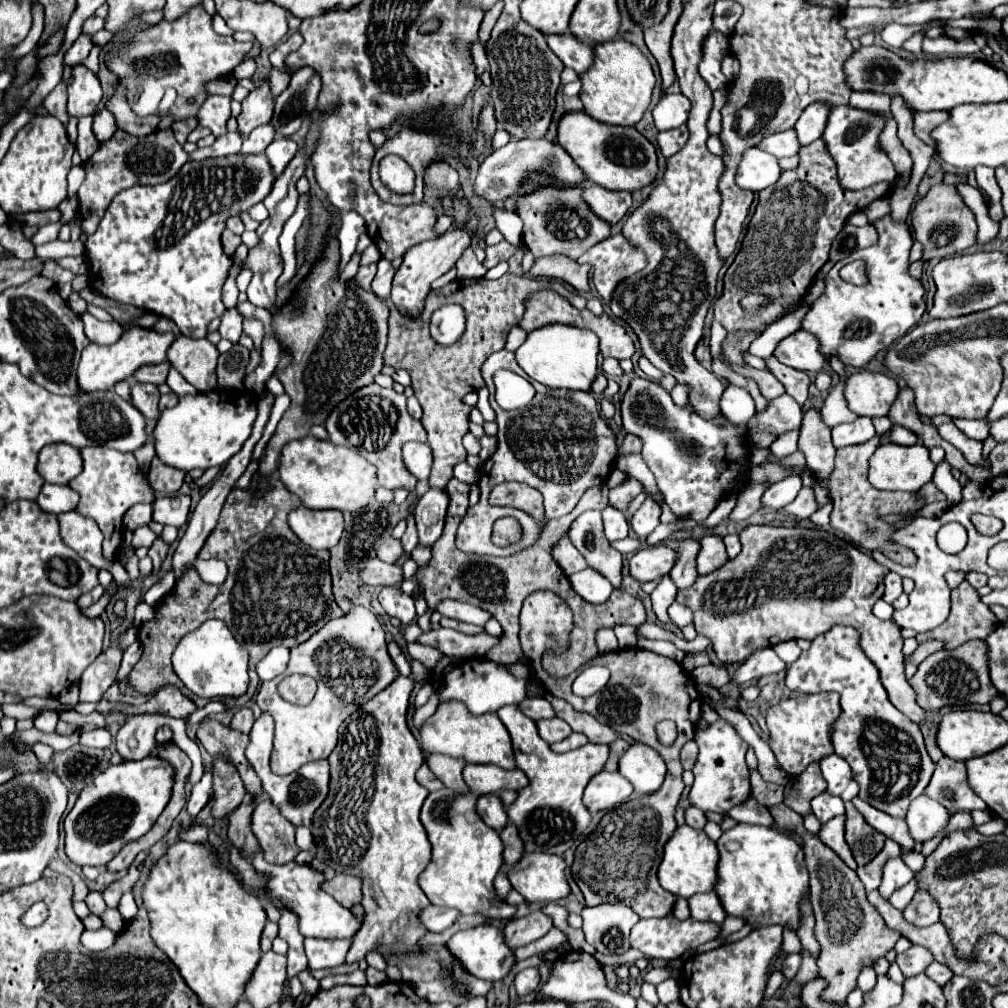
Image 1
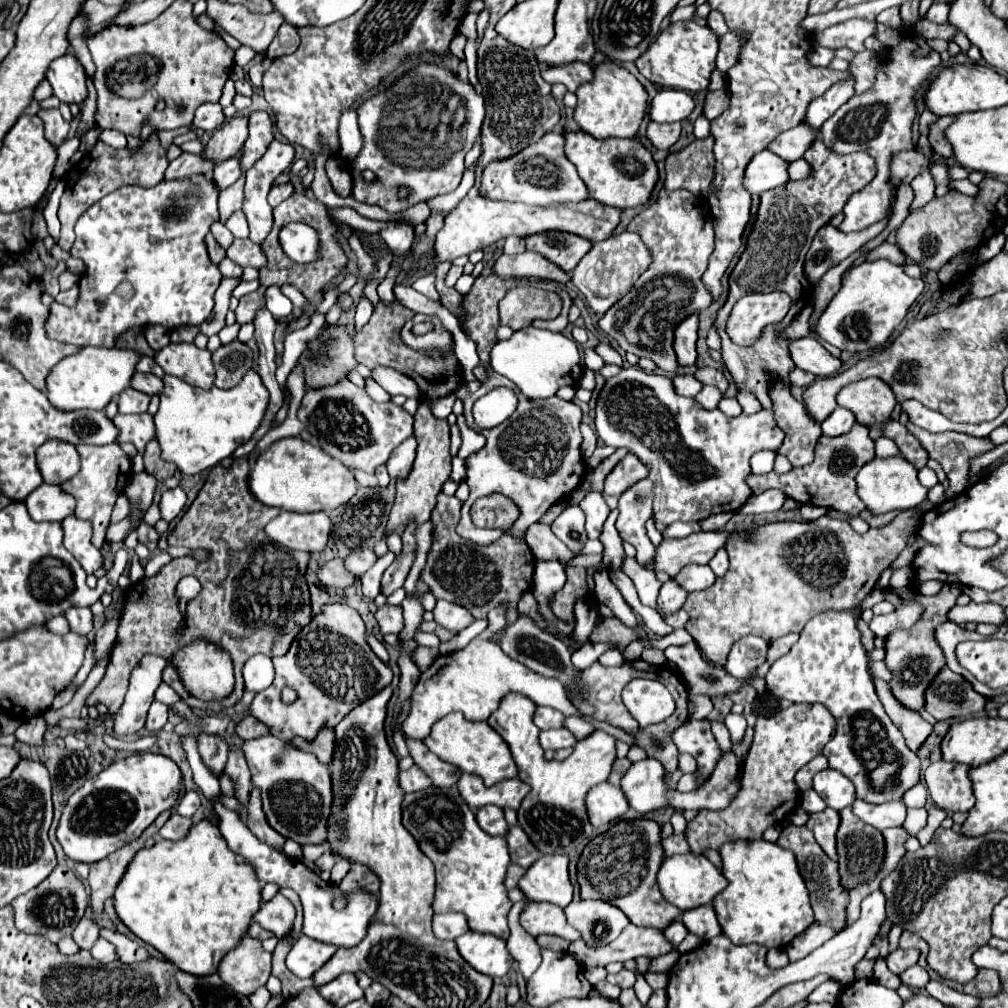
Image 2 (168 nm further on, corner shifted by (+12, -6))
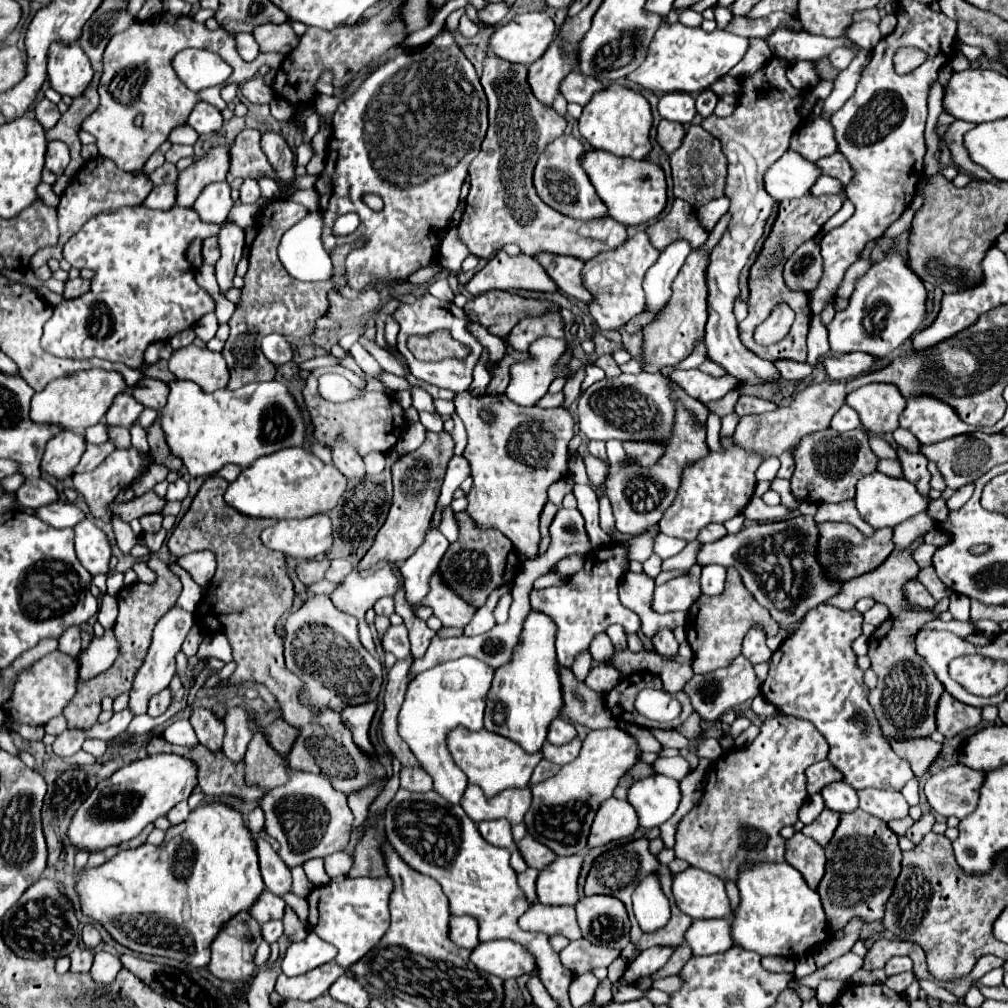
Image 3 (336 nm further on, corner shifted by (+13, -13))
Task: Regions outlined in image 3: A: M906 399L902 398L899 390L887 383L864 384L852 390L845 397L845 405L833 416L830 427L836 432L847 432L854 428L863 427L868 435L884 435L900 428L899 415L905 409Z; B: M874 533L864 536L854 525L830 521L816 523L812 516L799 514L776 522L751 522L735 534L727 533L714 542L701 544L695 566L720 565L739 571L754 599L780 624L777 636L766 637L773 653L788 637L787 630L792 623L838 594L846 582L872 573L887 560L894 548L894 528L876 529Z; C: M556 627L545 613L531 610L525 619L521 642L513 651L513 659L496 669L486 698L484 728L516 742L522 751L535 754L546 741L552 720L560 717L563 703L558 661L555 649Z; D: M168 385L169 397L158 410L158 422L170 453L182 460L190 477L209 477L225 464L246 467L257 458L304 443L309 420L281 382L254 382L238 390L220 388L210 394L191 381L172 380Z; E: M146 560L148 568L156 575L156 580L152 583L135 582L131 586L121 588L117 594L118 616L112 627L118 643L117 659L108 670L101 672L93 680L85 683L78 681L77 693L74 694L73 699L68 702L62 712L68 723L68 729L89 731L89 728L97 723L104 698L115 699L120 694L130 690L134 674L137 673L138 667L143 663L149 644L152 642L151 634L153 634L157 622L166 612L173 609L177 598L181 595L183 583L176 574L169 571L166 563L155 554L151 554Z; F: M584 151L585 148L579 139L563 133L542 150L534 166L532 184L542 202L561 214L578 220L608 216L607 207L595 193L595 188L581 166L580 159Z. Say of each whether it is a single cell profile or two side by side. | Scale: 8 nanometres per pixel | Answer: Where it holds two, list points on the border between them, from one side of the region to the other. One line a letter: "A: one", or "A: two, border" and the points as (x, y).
A: two, border (845, 405), (848, 405), (857, 414), (862, 426)
B: two, border (816, 523), (815, 557), (823, 570), (823, 574), (829, 580), (835, 580), (841, 585)
C: one
D: one
E: one
F: one

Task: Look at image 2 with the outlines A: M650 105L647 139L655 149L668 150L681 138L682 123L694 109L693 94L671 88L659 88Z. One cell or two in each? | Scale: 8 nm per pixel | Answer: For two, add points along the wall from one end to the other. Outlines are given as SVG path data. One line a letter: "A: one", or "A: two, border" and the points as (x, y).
A: two, border (651, 120), (656, 122), (679, 121), (681, 123)

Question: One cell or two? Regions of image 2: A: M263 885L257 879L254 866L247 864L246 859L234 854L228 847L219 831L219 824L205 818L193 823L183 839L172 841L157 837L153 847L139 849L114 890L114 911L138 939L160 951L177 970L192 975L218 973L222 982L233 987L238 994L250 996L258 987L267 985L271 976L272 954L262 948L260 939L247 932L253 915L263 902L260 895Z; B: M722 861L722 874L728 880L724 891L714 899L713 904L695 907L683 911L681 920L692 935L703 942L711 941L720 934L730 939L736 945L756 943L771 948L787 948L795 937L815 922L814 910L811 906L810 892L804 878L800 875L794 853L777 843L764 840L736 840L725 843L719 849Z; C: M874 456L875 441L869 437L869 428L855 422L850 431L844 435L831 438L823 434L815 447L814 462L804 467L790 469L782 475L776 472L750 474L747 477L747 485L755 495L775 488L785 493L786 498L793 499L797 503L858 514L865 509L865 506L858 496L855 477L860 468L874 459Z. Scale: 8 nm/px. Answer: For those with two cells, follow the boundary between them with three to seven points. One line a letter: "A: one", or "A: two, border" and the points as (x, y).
A: two, border (247, 932), (218, 962), (217, 972)
B: two, border (713, 904), (717, 919), (722, 933)
C: one

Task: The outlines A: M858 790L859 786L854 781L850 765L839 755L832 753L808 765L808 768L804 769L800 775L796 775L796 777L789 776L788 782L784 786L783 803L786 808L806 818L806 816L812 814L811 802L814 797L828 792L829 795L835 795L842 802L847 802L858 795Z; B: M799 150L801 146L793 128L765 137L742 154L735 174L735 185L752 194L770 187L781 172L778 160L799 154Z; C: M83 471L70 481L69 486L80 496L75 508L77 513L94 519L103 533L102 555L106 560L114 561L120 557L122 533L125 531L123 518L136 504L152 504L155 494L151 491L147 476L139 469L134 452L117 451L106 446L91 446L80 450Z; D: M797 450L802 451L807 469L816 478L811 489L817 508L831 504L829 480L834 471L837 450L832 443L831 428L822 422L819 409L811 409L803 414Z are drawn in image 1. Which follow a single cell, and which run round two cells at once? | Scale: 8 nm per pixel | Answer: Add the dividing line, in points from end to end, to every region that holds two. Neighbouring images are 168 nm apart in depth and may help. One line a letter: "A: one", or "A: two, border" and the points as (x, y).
A: two, border (817, 762), (826, 783), (827, 791)
B: two, border (754, 147), (769, 152), (778, 159)
C: one
D: one

